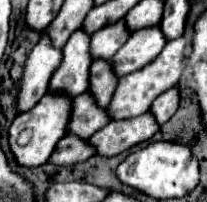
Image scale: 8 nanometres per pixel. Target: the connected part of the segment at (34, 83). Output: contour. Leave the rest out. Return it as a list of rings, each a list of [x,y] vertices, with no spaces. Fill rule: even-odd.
[[[40,38],[40,42],[34,46],[34,50],[28,54],[24,72],[20,78],[20,90],[16,96],[16,110],[18,114],[32,110],[36,102],[46,94],[50,74],[58,68],[58,62],[62,60],[62,50],[56,50],[50,46],[50,38]]]

